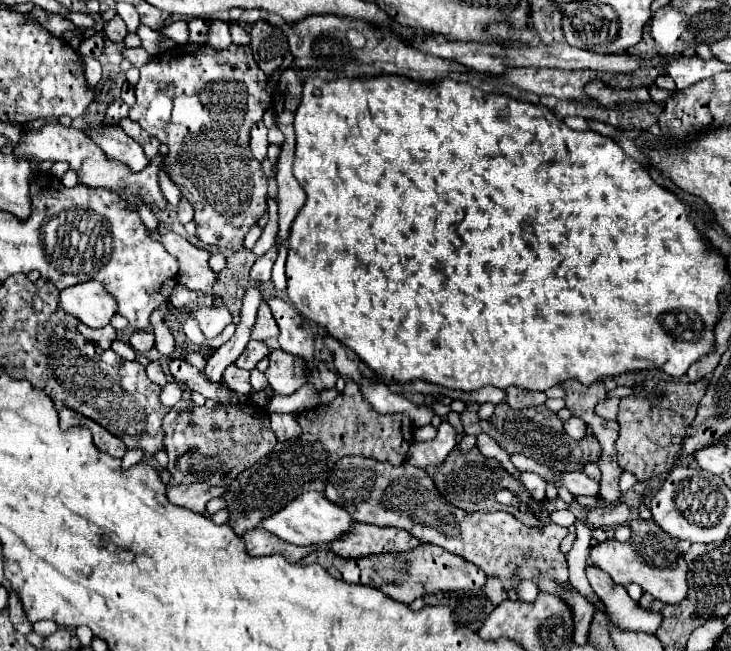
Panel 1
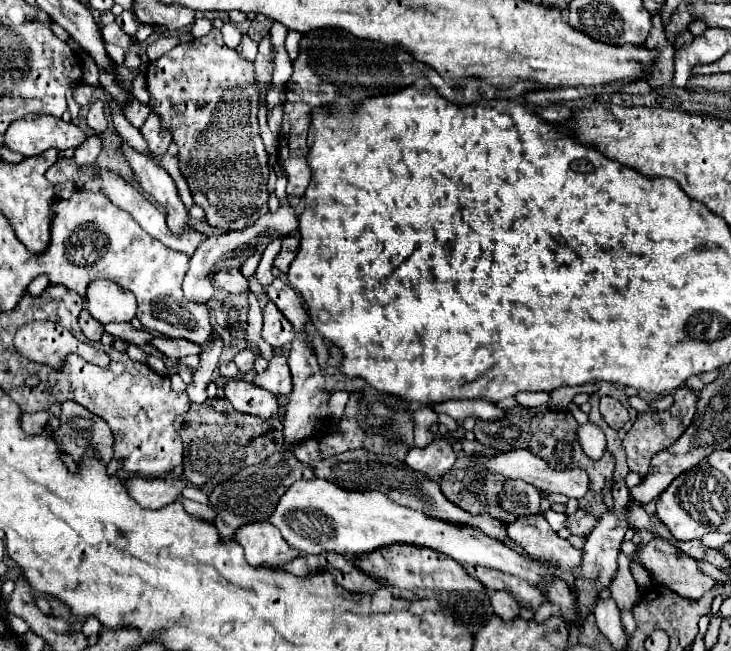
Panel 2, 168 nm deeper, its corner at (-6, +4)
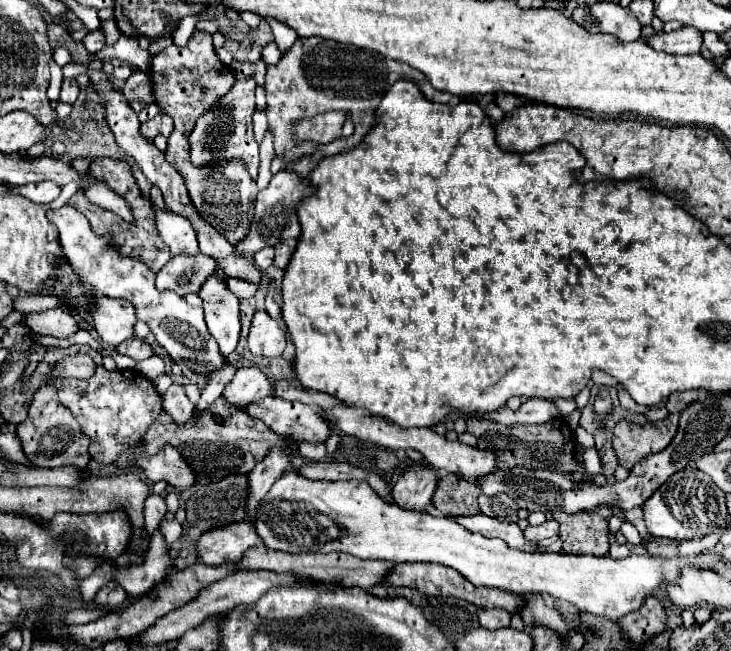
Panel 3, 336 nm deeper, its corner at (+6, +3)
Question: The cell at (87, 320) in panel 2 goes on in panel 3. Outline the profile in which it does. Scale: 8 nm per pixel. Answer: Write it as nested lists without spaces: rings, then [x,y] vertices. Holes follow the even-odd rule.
[[[60,308],[28,314],[24,320],[36,334],[48,334],[54,338],[70,338],[78,332],[78,322],[70,312]]]

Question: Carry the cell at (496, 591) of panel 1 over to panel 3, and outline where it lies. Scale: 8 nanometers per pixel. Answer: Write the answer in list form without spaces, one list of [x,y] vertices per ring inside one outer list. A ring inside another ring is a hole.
[[[492,608],[492,610],[478,610],[478,620],[480,626],[488,628],[488,630],[498,630],[498,628],[506,628],[510,626],[510,614],[508,610],[500,610],[500,608]]]

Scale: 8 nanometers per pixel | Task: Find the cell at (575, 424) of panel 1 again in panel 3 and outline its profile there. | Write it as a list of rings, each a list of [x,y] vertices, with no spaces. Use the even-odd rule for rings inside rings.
[[[580,446],[580,452],[582,452],[582,462],[584,462],[584,468],[588,474],[600,474],[602,472],[602,464],[600,464],[600,456],[598,456],[598,450],[596,448],[586,448],[586,446]]]

